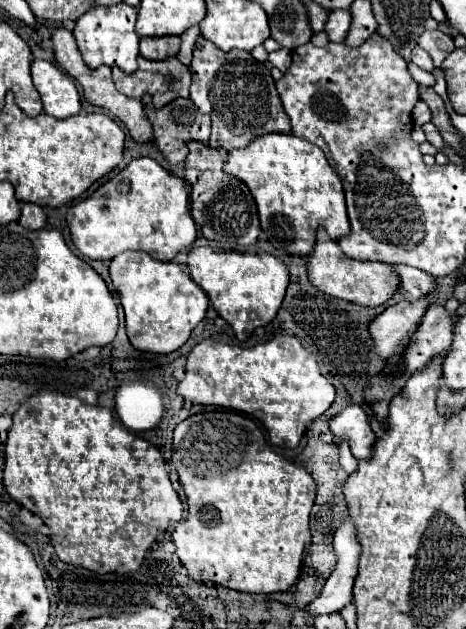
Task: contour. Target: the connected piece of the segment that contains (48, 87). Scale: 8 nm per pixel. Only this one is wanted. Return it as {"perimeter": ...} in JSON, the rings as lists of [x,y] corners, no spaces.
{"perimeter":[[[35,59],[31,63],[31,77],[35,89],[41,95],[45,113],[57,119],[67,119],[81,111],[81,97],[73,79],[57,65]]]}

